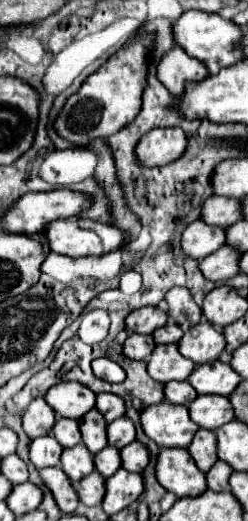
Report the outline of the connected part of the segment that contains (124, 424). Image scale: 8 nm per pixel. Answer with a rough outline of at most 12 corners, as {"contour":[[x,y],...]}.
{"contour":[[130,417],[108,423],[108,443],[122,449],[136,439]]}

